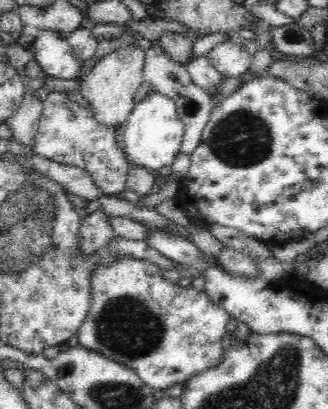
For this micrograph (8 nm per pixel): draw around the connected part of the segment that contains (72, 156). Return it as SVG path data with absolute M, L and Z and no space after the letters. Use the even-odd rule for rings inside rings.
M50 91L47 99L43 101L42 115L38 131L34 138L34 154L42 155L62 165L70 165L82 169L92 180L95 187L106 196L127 195L126 183L132 169L132 164L126 160L125 152L119 144L120 127L98 123L93 113L70 100L66 92Z

